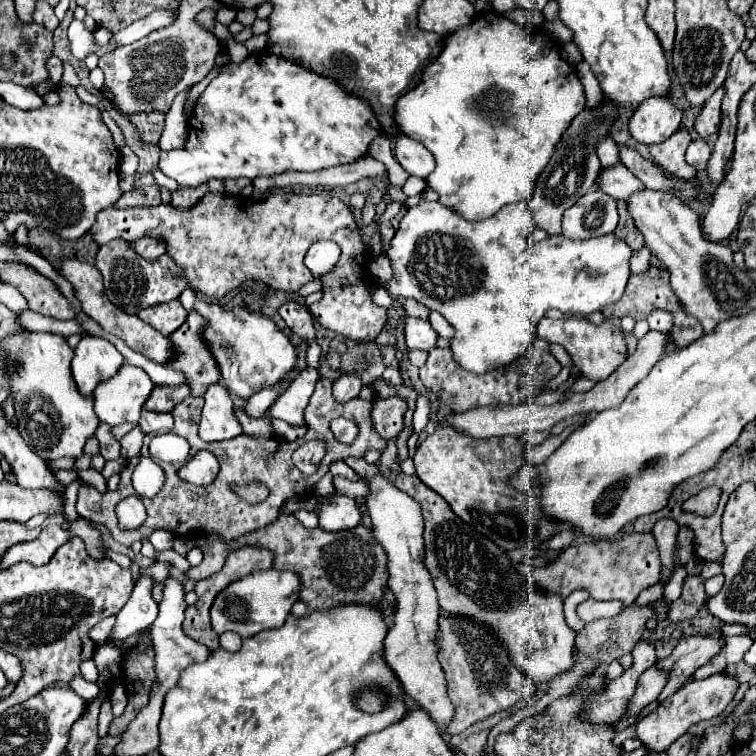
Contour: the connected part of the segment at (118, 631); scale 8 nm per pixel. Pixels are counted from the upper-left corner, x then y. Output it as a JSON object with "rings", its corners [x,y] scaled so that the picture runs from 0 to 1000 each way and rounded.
{"rings":[[[187,761],[181,766],[173,792],[155,811],[155,827],[152,827],[147,845],[165,848],[171,840],[202,827],[205,813],[208,813],[208,798],[200,790],[202,771],[205,771],[205,766],[197,761]]]}

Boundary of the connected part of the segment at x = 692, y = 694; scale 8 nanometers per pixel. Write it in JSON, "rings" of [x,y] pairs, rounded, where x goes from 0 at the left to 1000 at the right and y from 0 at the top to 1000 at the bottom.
{"rings":[[[946,890],[933,898],[917,898],[909,906],[903,906],[898,914],[893,914],[888,922],[882,922],[861,946],[851,948],[843,956],[843,978],[848,978],[853,988],[858,988],[858,993],[877,996],[898,975],[898,967],[906,970],[914,959],[954,946],[959,935],[970,927],[975,911],[978,911],[978,901],[972,893],[964,890]]]}

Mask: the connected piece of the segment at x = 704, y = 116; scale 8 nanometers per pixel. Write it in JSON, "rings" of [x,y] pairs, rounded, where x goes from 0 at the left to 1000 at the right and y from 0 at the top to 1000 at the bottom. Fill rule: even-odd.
{"rings":[[[954,115],[951,120],[946,120],[946,126],[927,144],[927,149],[925,149],[922,160],[919,160],[919,171],[922,171],[925,181],[938,181],[938,179],[951,173],[951,168],[954,168],[954,134],[956,134],[956,128],[959,128],[959,118]]]}

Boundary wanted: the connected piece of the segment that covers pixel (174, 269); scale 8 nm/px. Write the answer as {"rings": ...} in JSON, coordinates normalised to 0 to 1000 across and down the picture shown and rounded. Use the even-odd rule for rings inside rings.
{"rings":[[[152,316],[136,324],[128,335],[126,353],[136,364],[139,390],[144,393],[144,398],[171,417],[179,417],[187,409],[200,406],[205,401],[234,396],[250,380],[242,356],[224,337],[213,337],[205,345],[189,343],[165,316]]]}

